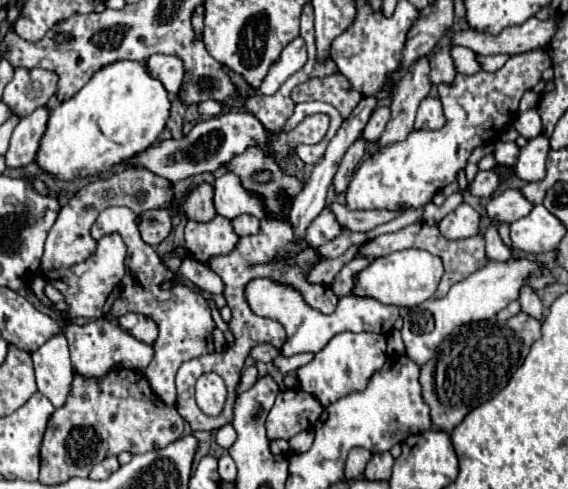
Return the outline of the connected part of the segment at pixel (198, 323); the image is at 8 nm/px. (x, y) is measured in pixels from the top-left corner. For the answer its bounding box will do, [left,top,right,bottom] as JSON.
[92,207,216,405]

